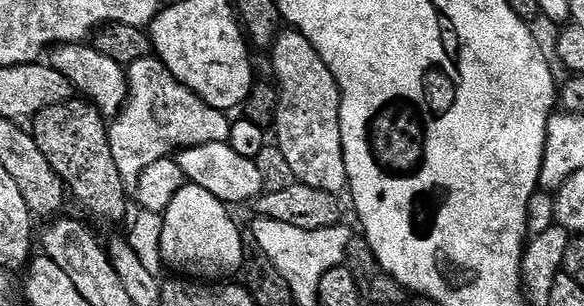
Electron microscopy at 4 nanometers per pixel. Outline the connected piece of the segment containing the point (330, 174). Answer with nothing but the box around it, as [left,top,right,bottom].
[270,29,348,195]

